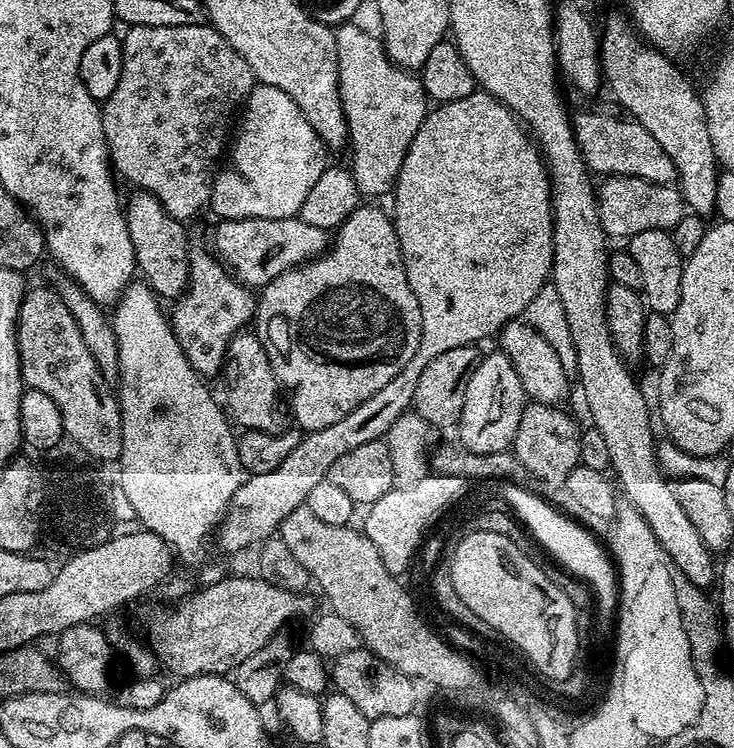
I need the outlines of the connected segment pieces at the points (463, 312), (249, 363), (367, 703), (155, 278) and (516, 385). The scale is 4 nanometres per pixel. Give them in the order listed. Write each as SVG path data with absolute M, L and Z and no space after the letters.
M477 90L466 94L466 98L458 98L458 102L446 102L429 111L422 126L418 126L418 134L414 134L412 147L408 149L406 158L400 167L400 173L396 176L395 196L394 223L406 266L406 282L410 282L410 290L414 290L414 298L418 298L418 306L422 310L422 334L418 350L414 354L414 358L410 358L410 362L406 362L406 366L402 366L402 370L398 374L394 374L394 378L390 382L386 382L386 386L382 386L382 390L378 390L378 394L370 394L370 398L366 398L366 402L362 402L362 406L354 406L354 410L350 410L350 414L346 414L346 418L334 422L334 426L326 426L322 430L314 430L313 432L304 432L298 446L294 450L290 450L290 454L286 454L286 458L283 460L282 466L278 466L278 470L270 470L270 474L249 475L244 483L238 486L238 490L234 490L234 498L230 498L228 508L214 533L215 547L217 544L224 552L240 552L243 548L250 547L251 544L263 545L264 541L279 529L286 514L290 514L290 510L298 510L307 505L314 486L318 486L318 482L327 480L330 466L334 466L334 462L338 462L338 458L342 458L342 454L355 450L357 446L362 446L366 442L383 440L387 437L394 422L398 422L398 418L412 408L414 390L418 390L418 378L422 378L422 370L426 370L426 366L430 366L430 362L434 362L434 358L438 358L438 354L446 354L446 350L454 350L458 346L466 346L467 344L479 345L481 343L479 340L484 340L487 336L495 337L500 329L505 328L512 320L523 317L528 311L530 302L534 302L537 294L549 283L552 274L552 255L554 254L554 230L552 229L552 182L548 175L548 165L545 164L537 141L530 135L527 127L505 104L500 100L495 100L488 92Z
M255 331L239 332L230 342L224 355L223 380L224 396L222 395L222 400L226 405L227 415L237 425L240 423L241 429L249 432L265 432L266 434L282 434L289 431L289 401L270 366L270 358L266 354L264 344Z
M366 647L355 648L350 650L350 654L342 654L337 660L331 661L330 680L335 691L350 698L370 721L378 718L402 718L411 716L417 711L417 681L411 676L402 674L402 670L394 670L390 662L382 662L378 654L374 654Z
M133 191L133 196L126 200L126 215L130 242L134 242L134 258L143 283L147 284L157 297L168 302L175 301L186 291L188 286L188 236L184 233L185 225L176 220L154 198L154 194Z
M493 350L489 356L487 353L474 374L470 374L470 382L466 386L458 425L459 443L474 454L509 451L518 434L518 422L524 413L525 403L524 387L508 355L499 350Z

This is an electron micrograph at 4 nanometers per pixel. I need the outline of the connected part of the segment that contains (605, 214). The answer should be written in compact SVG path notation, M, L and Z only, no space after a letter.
M610 176L603 183L598 188L596 205L602 230L609 238L630 238L634 234L642 234L642 230L671 230L678 226L678 222L682 222L686 214L684 195L675 183L646 182L646 178L633 176Z

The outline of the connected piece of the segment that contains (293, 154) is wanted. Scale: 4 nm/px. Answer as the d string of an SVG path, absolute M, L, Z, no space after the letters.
M257 83L242 108L238 120L240 133L235 133L230 144L232 161L228 168L221 167L212 184L210 208L217 212L220 220L241 220L242 218L290 218L299 213L302 202L306 202L306 194L314 187L314 182L322 178L326 167L324 143L316 137L316 131L306 122L306 114L290 98L290 94L282 94L269 84Z

